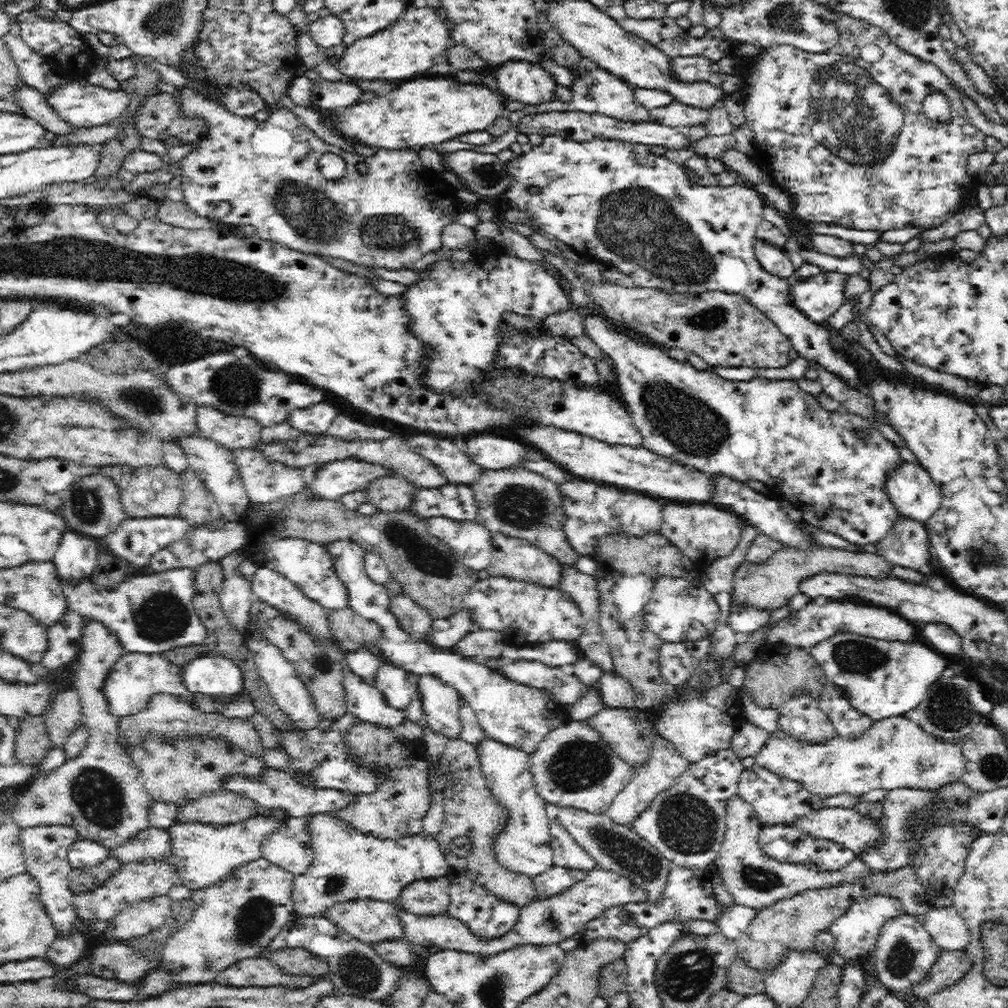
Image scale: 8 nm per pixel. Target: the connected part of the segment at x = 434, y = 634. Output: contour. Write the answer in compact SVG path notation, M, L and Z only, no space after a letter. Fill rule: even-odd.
M466 609L444 620L433 619L427 640L438 649L453 649L456 643L472 633L472 619Z

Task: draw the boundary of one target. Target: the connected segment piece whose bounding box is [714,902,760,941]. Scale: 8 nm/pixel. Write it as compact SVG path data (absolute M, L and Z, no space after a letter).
M735 902L727 908L721 908L714 922L722 933L735 941L746 932L746 929L752 924L759 912L760 909L743 906Z

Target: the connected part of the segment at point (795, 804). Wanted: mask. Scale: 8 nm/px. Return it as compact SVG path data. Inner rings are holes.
M753 765L747 768L738 783L738 797L743 798L756 813L757 821L762 826L788 825L794 819L801 818L808 810L816 810L823 807L819 797L804 790L802 783L785 779L771 770Z

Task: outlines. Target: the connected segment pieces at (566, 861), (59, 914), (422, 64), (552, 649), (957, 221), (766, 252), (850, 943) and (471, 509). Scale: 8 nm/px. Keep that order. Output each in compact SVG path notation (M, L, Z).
M556 821L551 822L551 848L553 862L558 867L574 870L584 870L588 873L598 868L597 863L564 831Z
M41 824L41 826L24 828L19 833L19 846L23 851L26 873L37 883L40 897L44 899L44 905L48 907L48 912L56 923L57 932L60 930L68 932L75 926L74 922L78 916L74 905L74 894L67 883L68 876L73 870L67 854L70 846L79 839L78 831L67 825Z
M409 6L409 11L392 28L374 37L356 41L343 52L336 63L339 65L342 80L348 83L406 80L430 70L434 64L444 62L448 54L447 49L452 45L448 36L448 23L436 11Z
M553 640L545 643L536 643L536 646L512 646L507 644L503 650L504 660L529 660L542 662L549 667L574 664L582 658L577 641Z
M971 206L952 215L935 229L930 229L922 234L923 242L938 242L938 240L944 240L944 238L952 238L960 232L976 231L985 222L984 213L977 207Z
M758 239L754 245L754 252L764 271L790 282L796 279L797 270L794 269L792 260L788 258L788 253L783 248L772 246Z
M876 896L858 901L844 914L840 915L828 929L834 940L834 954L847 961L856 961L860 957L870 957L877 945L881 926L891 918L906 914L904 905L896 898Z
M454 484L444 488L418 488L408 510L424 519L446 517L474 521L478 514L471 488Z

